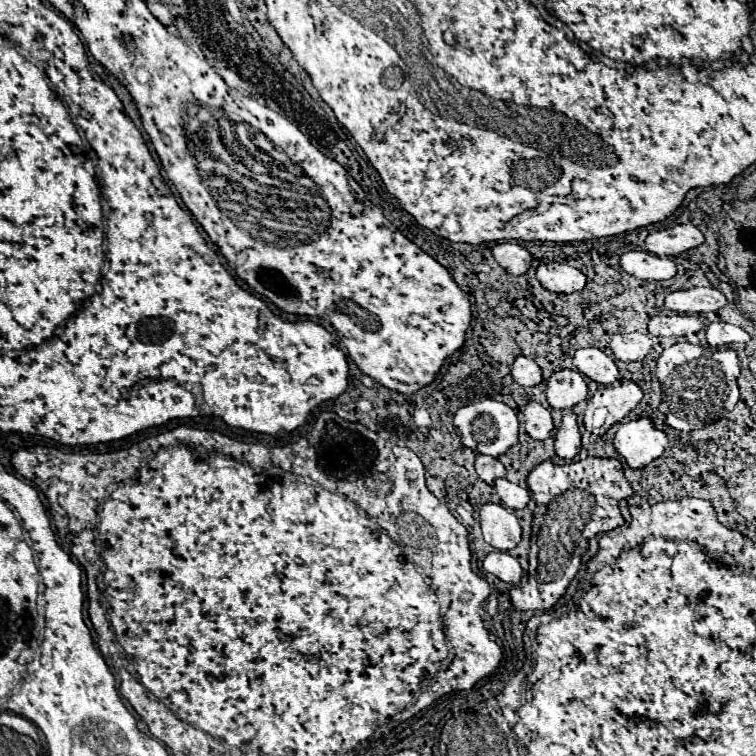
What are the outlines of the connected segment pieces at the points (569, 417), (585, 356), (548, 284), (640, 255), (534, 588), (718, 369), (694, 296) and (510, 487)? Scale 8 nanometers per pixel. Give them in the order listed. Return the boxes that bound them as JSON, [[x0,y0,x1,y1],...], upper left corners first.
[[554,410,580,460],[574,348,618,384],[536,262,586,294],[620,252,676,280],[510,456,634,610],[656,342,740,432],[664,288,726,314],[494,478,530,510]]

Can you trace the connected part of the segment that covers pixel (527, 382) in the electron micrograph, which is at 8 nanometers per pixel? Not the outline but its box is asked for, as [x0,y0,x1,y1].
[512,356,542,386]

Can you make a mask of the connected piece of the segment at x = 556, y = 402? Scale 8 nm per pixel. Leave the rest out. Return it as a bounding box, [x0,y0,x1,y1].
[546,370,588,408]

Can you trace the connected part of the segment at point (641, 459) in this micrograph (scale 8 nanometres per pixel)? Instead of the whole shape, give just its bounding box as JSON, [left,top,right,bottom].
[614,416,668,468]

